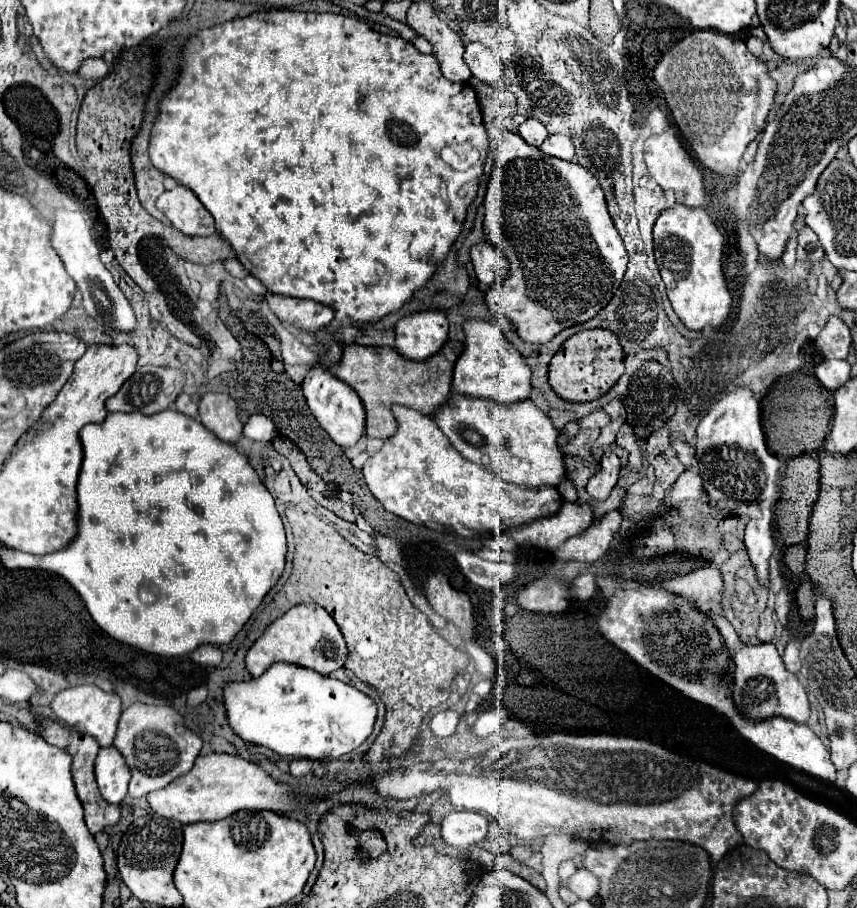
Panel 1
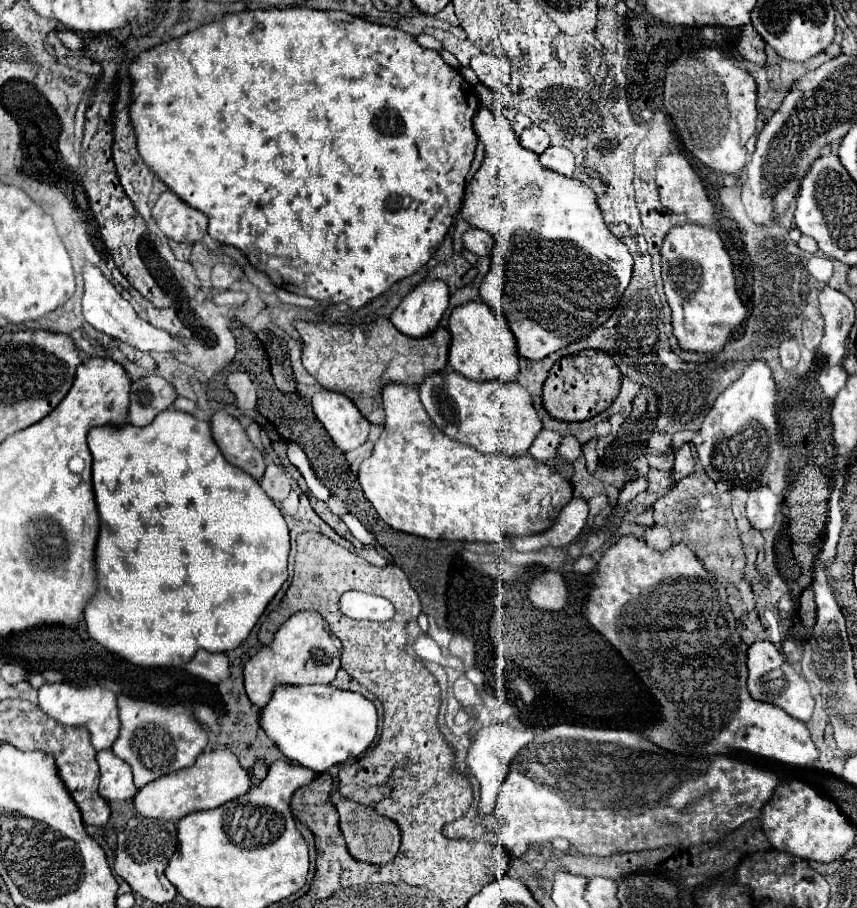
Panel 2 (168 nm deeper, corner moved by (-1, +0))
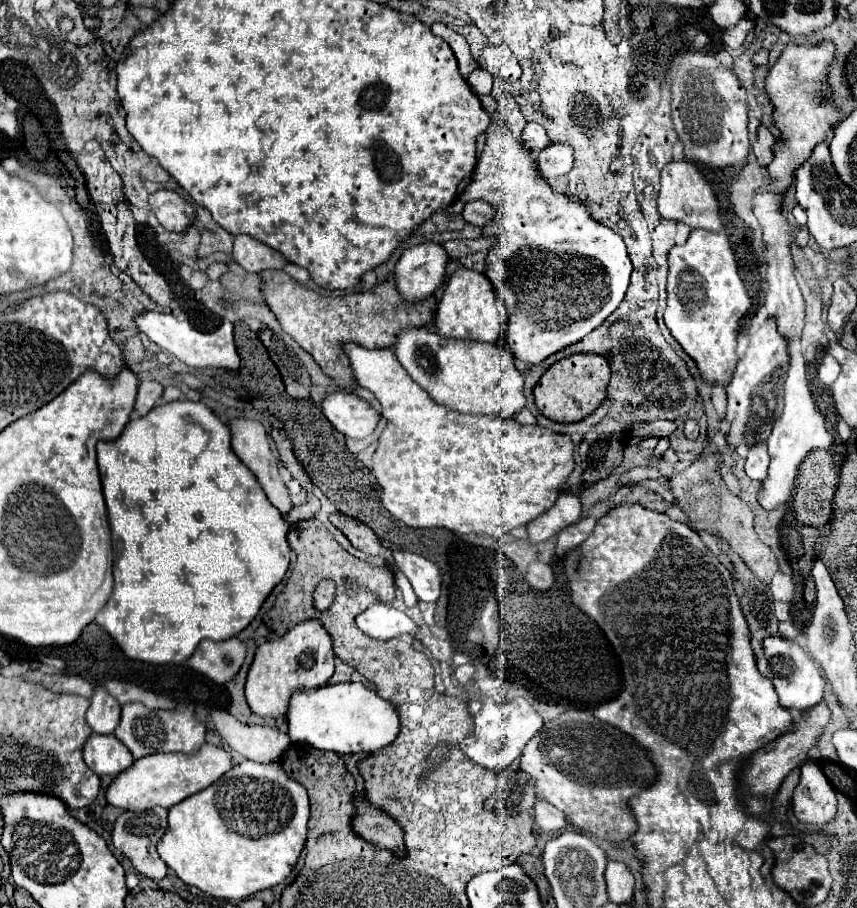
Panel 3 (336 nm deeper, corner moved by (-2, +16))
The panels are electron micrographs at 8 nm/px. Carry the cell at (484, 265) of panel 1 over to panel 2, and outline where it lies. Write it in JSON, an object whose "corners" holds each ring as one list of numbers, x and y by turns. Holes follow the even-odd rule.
{"corners":[[471,228,463,234,463,246,477,256,489,256,493,248,493,236,485,230]]}

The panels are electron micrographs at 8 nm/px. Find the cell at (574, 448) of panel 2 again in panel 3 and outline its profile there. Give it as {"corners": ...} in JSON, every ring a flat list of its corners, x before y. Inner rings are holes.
{"corners":[[348,344,344,350,358,384,374,392,382,404,382,418,388,420,372,456,372,474,380,486,382,504,394,518,414,528,448,528,456,534,474,532,502,538,512,528,536,520,556,502,560,488,576,468,574,444,568,434,542,426,522,426,516,420,498,416,458,414,446,406,438,406,404,372,392,350,368,350,356,344]]}

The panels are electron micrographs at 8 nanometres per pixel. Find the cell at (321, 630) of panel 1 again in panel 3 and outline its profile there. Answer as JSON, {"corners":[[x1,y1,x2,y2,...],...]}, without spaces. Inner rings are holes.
{"corners":[[304,620,300,624,296,624,294,628,290,628,288,634,280,636,278,640,268,640,262,646,258,646,254,660,250,664,248,676,246,676,246,700,248,706,252,708,254,714,258,716,270,716,270,718,278,718,286,714,288,708,288,700,290,694,298,688,316,688,322,686,330,680,330,676,334,674,334,648,332,648,332,636,328,634,328,630,320,624,320,620]]}

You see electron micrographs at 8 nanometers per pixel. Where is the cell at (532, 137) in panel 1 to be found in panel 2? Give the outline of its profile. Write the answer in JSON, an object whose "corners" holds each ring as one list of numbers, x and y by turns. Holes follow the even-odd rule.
{"corners":[[529,126,523,130,523,134,519,136,519,144,535,154,543,154,549,146,549,136,547,132,543,132,543,128,539,126]]}

